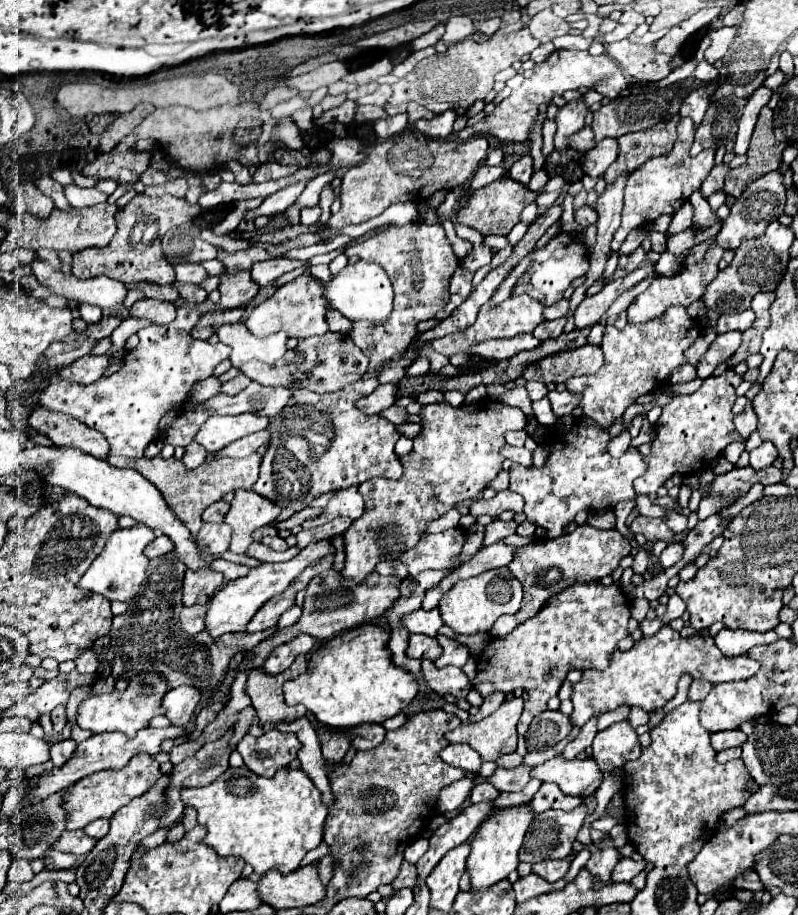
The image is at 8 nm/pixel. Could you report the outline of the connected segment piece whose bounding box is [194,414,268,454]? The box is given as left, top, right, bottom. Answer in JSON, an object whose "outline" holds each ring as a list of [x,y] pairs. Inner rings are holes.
{"outline":[[[238,414],[238,416],[210,416],[196,434],[196,442],[206,448],[206,452],[214,454],[226,448],[230,442],[244,438],[252,432],[264,430],[268,426],[268,418],[260,418],[256,414]]]}

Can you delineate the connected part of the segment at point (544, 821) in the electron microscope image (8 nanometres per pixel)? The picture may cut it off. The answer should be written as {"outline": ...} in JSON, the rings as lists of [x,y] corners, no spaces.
{"outline":[[[580,804],[572,812],[548,810],[536,814],[524,836],[520,860],[536,864],[544,860],[566,858],[572,852],[570,846],[574,844],[576,834],[582,828],[586,816],[588,810],[584,804]]]}

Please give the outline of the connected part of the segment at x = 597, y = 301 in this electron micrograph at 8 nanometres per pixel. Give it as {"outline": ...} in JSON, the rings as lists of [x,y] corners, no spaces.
{"outline":[[[642,262],[636,270],[632,270],[630,274],[626,274],[624,278],[616,278],[612,282],[608,282],[598,294],[594,296],[586,296],[578,308],[574,310],[574,324],[578,330],[590,328],[594,324],[598,324],[602,318],[606,318],[608,308],[612,306],[612,302],[624,294],[626,290],[634,288],[636,284],[640,284],[644,278],[648,278],[654,272],[654,264],[652,262]]]}

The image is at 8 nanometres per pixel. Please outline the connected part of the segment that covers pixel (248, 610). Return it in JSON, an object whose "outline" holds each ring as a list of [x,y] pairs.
{"outline":[[[320,540],[320,542],[312,542],[310,546],[302,548],[292,560],[288,562],[280,562],[280,564],[262,564],[258,568],[252,568],[246,578],[236,578],[230,580],[222,590],[218,590],[212,600],[208,602],[208,610],[206,610],[206,630],[212,634],[212,638],[218,638],[226,632],[246,632],[246,626],[250,622],[250,618],[256,614],[256,610],[268,602],[272,596],[278,596],[306,566],[310,566],[312,562],[320,560],[322,556],[334,552],[334,546],[330,544],[330,540]]]}

